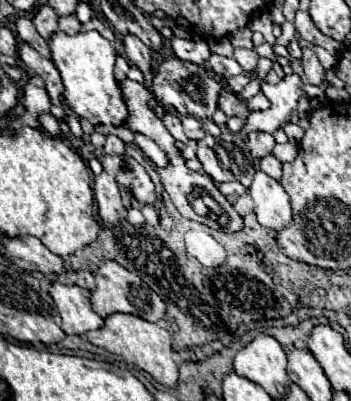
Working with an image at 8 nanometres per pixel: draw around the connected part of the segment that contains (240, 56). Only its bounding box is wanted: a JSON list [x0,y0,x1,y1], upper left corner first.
[234,48,258,72]

